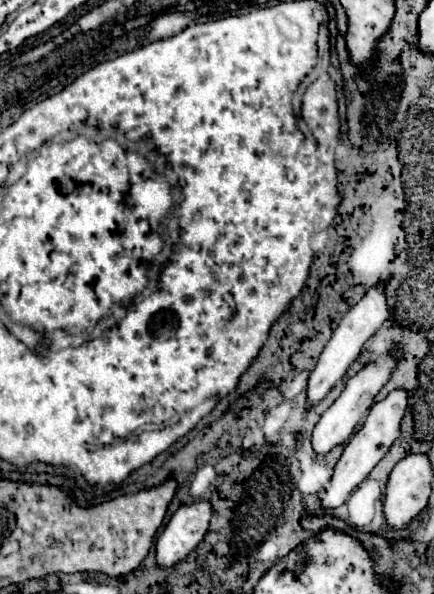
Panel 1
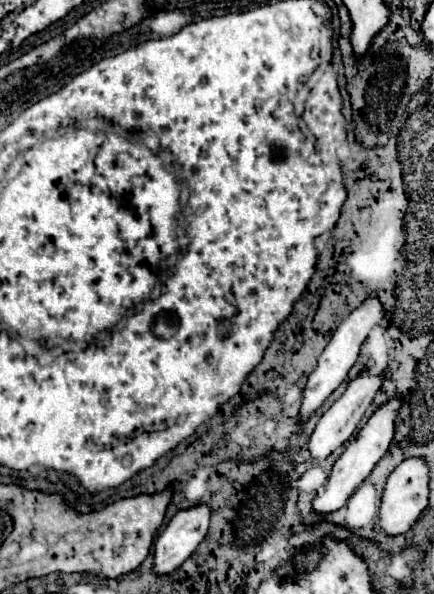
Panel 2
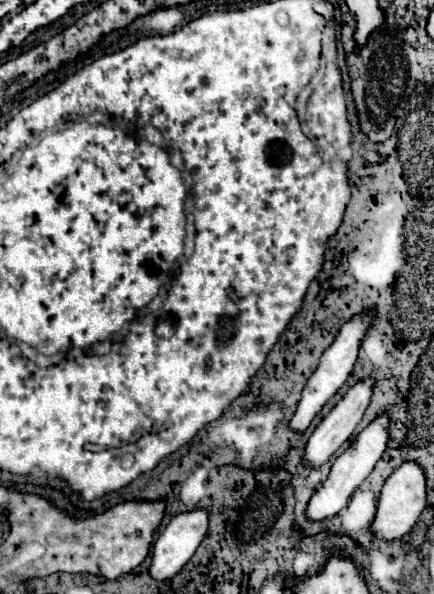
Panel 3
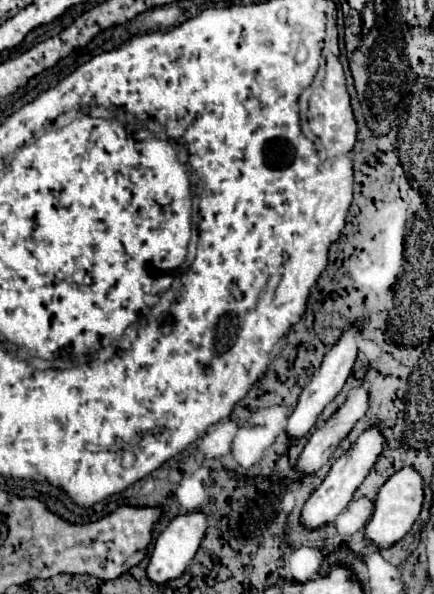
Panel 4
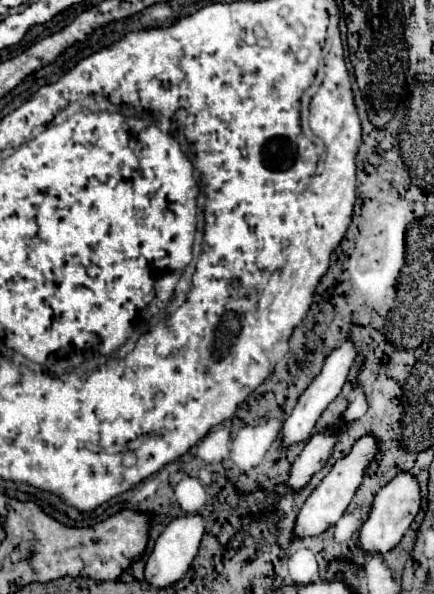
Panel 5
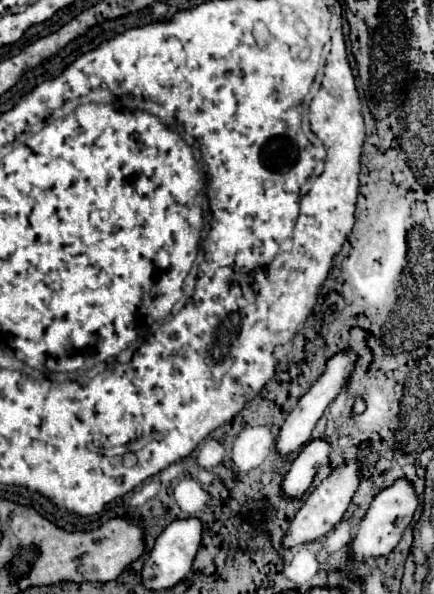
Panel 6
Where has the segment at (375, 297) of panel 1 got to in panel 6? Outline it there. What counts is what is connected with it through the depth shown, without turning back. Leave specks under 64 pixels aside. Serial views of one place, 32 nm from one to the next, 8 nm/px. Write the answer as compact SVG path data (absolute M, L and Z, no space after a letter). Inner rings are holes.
M340 352L340 354L332 356L332 358L328 360L328 364L326 364L324 374L322 374L322 376L318 378L318 382L300 398L298 406L290 412L290 416L288 416L286 422L282 424L280 434L278 434L278 438L276 438L276 452L278 452L282 458L286 458L286 456L290 456L292 452L300 450L300 448L310 440L310 434L312 434L316 422L318 422L320 416L324 414L326 406L336 398L336 394L338 394L338 390L340 390L340 386L342 386L342 382L344 382L344 374L346 374L346 368L348 368L350 362L352 362L352 354L350 354L350 352Z

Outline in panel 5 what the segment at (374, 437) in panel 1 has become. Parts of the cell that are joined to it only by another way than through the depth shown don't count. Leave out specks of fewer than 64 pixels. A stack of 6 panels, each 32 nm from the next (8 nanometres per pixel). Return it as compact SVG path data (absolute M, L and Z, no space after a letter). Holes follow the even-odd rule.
M362 436L356 442L356 446L352 448L352 452L348 456L344 456L340 462L334 464L330 474L320 482L320 486L304 502L300 514L298 514L296 522L294 522L294 530L292 530L296 538L318 536L318 534L326 532L330 526L334 526L338 522L338 518L348 508L348 504L350 504L360 480L364 478L364 468L368 466L368 460L372 460L374 450L376 450L376 440L372 440L372 436Z

